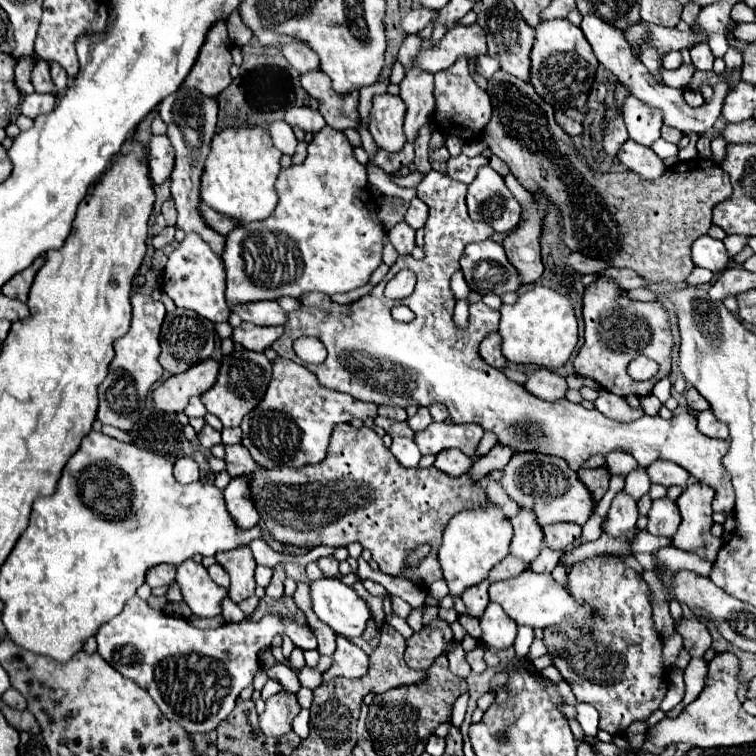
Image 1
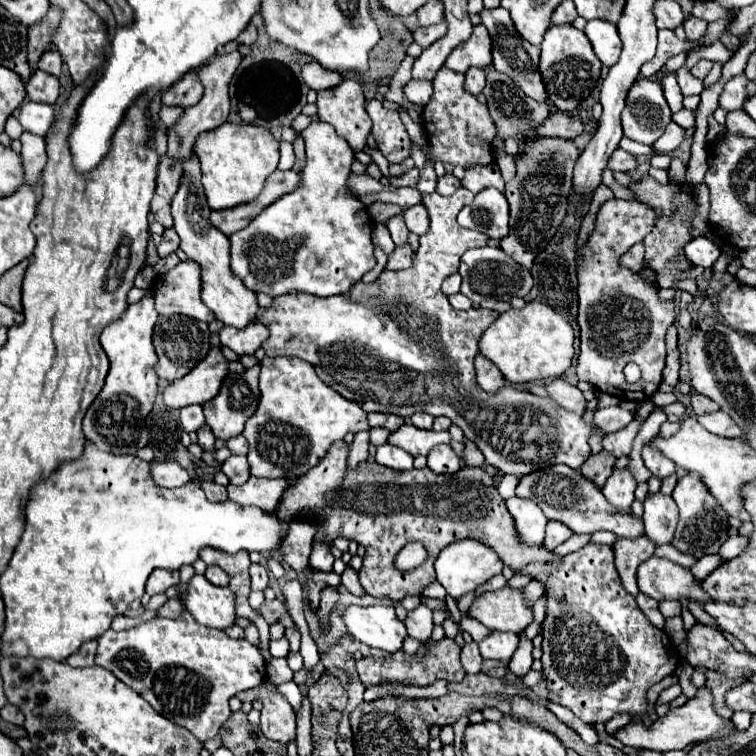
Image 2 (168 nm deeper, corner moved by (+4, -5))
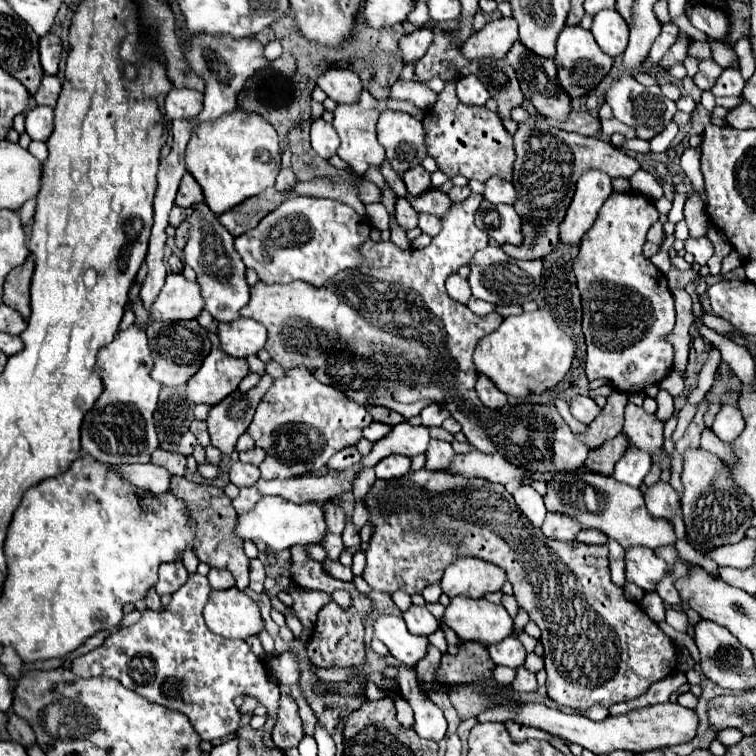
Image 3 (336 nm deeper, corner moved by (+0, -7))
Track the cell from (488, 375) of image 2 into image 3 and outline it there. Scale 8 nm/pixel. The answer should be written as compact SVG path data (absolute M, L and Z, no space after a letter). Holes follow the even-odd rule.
M487 376L477 378L477 386L475 386L479 400L487 406L487 408L503 408L507 404L507 396L503 392L499 392L495 388L495 384L491 384L491 380L487 380Z

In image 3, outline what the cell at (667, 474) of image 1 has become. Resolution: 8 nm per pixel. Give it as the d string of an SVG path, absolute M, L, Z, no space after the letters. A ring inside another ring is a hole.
M629 402L625 406L625 428L623 432L627 438L637 446L643 448L643 452L651 454L655 460L663 452L663 422L659 422L655 416L649 416L643 412L643 408Z

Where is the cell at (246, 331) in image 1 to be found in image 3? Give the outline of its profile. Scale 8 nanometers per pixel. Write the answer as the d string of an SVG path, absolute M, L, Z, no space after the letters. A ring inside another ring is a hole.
M241 318L231 324L219 324L219 340L221 348L235 358L245 358L249 354L257 354L265 346L265 328L263 324Z

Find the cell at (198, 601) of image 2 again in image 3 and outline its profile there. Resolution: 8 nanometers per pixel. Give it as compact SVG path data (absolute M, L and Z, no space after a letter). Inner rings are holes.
M235 586L227 590L211 590L203 608L207 628L225 638L255 636L263 630L257 604Z

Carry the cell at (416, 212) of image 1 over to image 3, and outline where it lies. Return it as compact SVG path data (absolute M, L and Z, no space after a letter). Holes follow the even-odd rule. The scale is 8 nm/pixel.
M419 214L419 228L429 236L437 236L441 230L441 220L439 220L439 216Z

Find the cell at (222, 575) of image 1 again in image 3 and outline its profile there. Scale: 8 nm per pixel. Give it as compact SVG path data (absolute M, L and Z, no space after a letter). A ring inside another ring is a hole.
M211 568L211 572L207 574L211 588L215 590L225 590L225 588L233 588L235 586L235 578L231 576L229 570L221 570L221 568Z

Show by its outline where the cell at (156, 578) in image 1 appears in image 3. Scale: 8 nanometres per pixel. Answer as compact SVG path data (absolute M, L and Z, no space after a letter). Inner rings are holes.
M171 562L171 564L161 564L159 566L159 580L155 584L155 590L159 596L163 594L173 594L179 586L185 584L187 580L187 570L181 562Z

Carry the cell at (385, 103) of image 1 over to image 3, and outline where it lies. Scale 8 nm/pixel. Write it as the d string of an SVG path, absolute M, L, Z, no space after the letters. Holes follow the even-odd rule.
M387 110L379 116L377 138L397 174L421 164L421 160L427 156L423 134L421 122L409 114Z

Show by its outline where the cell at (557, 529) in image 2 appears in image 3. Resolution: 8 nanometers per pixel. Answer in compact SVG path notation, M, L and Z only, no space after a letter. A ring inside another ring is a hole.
M547 512L547 518L541 526L541 532L547 538L555 538L555 540L575 540L579 530L581 526L575 518L567 514L557 514L557 512Z

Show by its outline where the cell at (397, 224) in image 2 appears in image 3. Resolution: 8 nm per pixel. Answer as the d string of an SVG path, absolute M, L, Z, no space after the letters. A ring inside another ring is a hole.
M397 198L395 218L403 230L413 230L417 226L417 212L411 208L411 204L405 198Z

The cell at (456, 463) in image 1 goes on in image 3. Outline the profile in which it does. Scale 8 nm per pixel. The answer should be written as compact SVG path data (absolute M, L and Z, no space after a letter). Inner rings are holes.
M431 440L429 448L425 452L425 458L427 458L425 468L429 468L429 470L447 470L453 464L455 456L457 454L455 454L455 450L451 448L449 442Z

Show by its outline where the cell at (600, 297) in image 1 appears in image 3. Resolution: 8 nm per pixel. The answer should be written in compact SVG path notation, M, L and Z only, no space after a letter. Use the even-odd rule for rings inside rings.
M613 192L599 210L591 232L585 232L579 254L573 260L573 272L583 304L583 334L587 342L585 372L589 380L607 380L615 390L625 394L639 394L645 388L659 384L673 370L673 346L667 342L667 334L675 326L675 300L667 286L667 278L659 272L651 260L643 256L643 244L647 230L657 222L659 212L651 198L637 192ZM629 364L635 364L635 372L629 372Z

